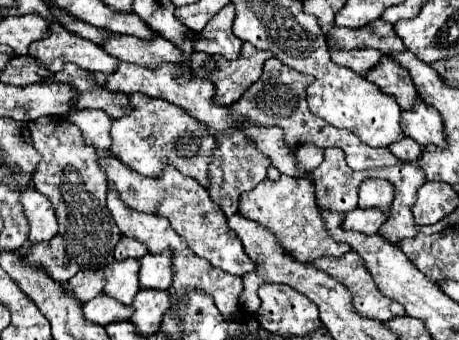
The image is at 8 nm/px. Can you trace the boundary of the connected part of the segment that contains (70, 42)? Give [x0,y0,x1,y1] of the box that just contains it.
[28,23,116,73]

